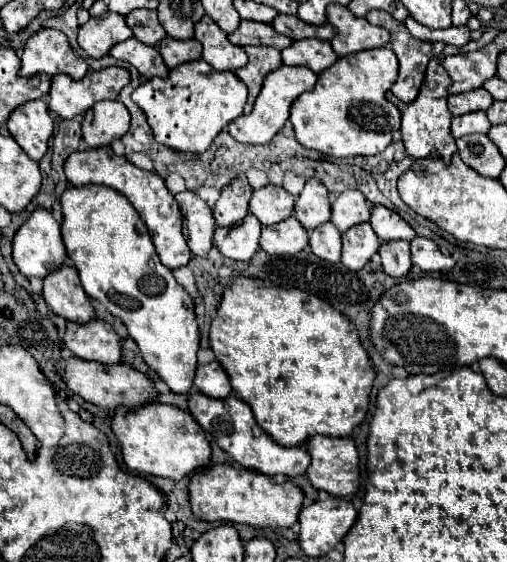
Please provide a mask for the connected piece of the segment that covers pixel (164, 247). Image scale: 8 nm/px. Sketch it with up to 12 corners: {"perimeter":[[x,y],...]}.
{"perimeter":[[109,146],[65,160],[73,186],[103,184],[139,212],[161,264],[187,266],[179,204],[161,176]]}

